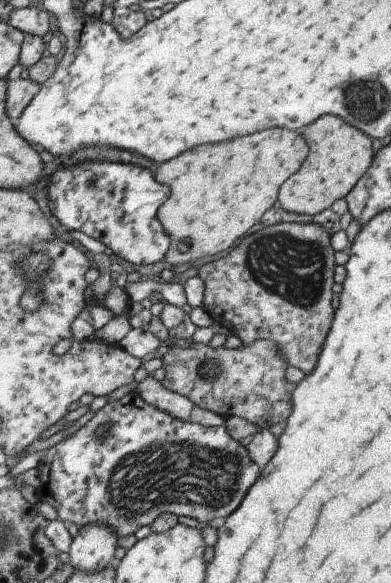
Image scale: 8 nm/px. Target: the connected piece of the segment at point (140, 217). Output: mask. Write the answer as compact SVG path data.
M83 161L76 163L76 167L63 166L51 175L47 191L49 209L61 225L65 225L70 231L82 231L85 235L101 241L113 251L115 258L122 257L135 266L151 265L164 259L170 246L170 236L166 234L157 217L159 206L167 201L167 195L169 187L160 184L149 168L113 161Z

